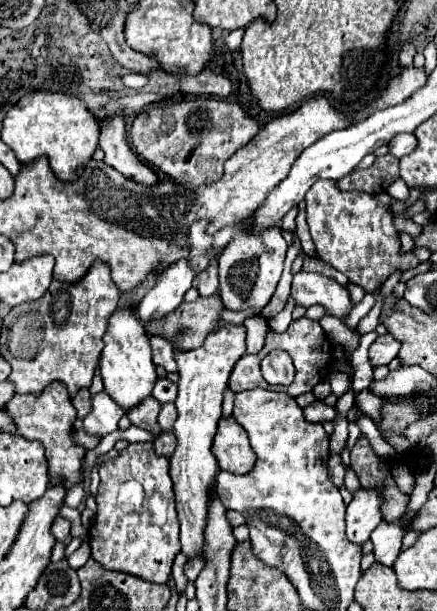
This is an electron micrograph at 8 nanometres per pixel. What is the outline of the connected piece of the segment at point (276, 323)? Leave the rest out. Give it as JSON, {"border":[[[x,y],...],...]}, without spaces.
{"border":[[[289,297],[287,307],[285,307],[279,315],[275,315],[275,317],[269,319],[269,329],[275,331],[275,333],[283,333],[283,331],[287,331],[289,323],[291,323],[291,311],[293,311],[293,299]]]}

